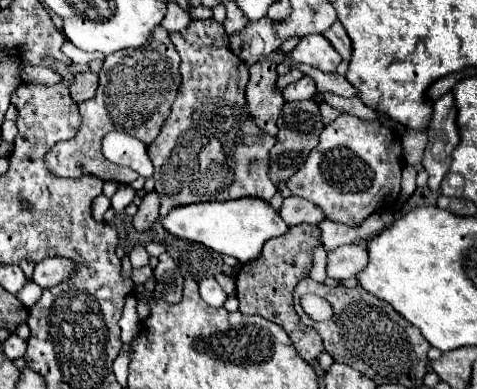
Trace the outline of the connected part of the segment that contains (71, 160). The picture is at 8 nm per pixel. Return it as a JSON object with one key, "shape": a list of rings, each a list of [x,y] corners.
{"shape":[[[164,27],[154,29],[152,39],[146,47],[108,55],[100,71],[100,87],[96,95],[80,105],[82,125],[76,137],[56,143],[45,155],[46,167],[50,167],[50,173],[58,177],[78,177],[92,173],[102,181],[134,181],[138,175],[132,169],[118,167],[116,163],[106,161],[106,157],[102,155],[102,137],[110,131],[126,131],[128,135],[140,139],[144,145],[150,145],[158,137],[162,123],[170,115],[170,107],[178,95],[180,83],[180,55]]]}

